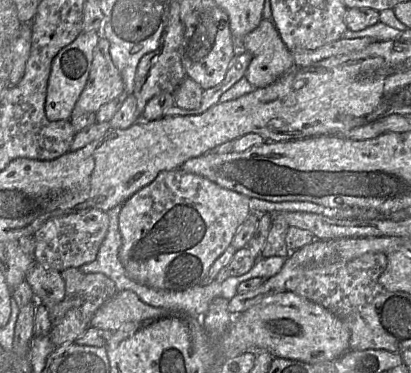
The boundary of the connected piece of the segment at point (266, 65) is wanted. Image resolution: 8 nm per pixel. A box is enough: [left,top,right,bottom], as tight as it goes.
[243,19,295,88]

